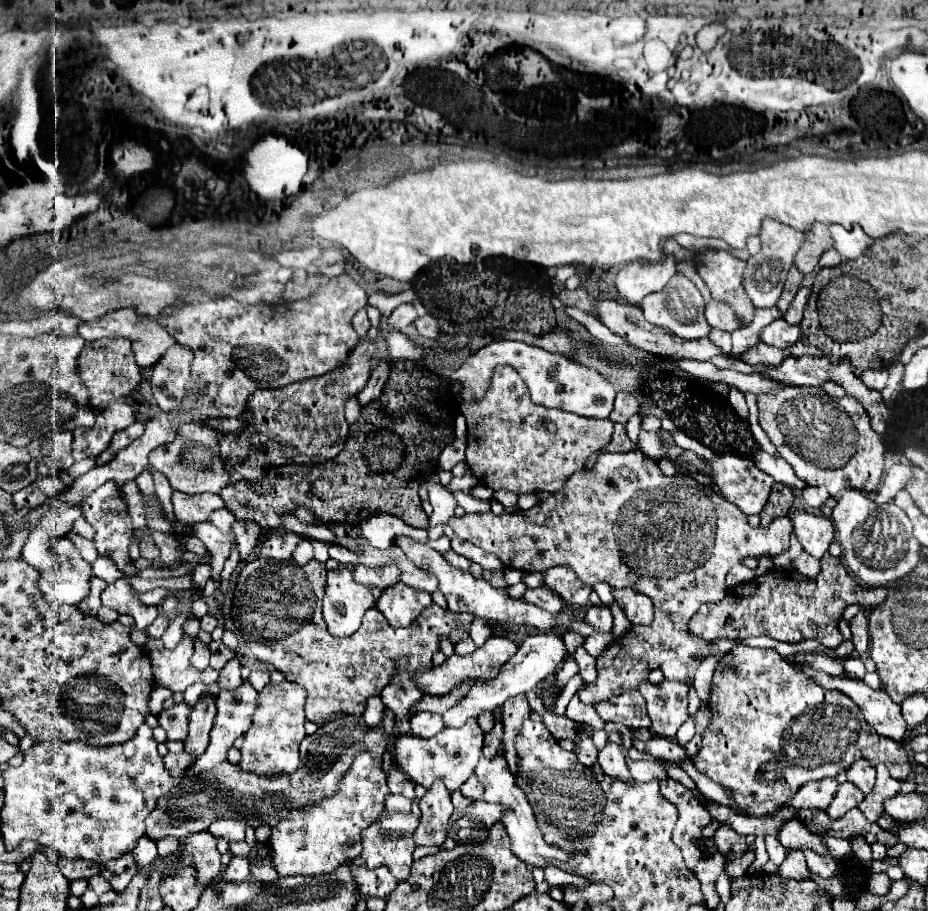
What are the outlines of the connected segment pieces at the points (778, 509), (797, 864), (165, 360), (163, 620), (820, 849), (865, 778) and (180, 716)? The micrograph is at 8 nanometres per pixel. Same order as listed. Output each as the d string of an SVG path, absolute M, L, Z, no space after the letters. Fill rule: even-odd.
M774 484L768 504L764 506L764 510L760 512L760 526L768 528L768 524L776 518L776 516L786 516L790 506L794 502L794 494L788 486L784 484Z
M802 850L788 852L784 864L780 866L780 874L786 878L794 878L794 880L808 878L808 866L806 866L806 858L804 858Z
M174 344L164 352L160 362L152 368L152 392L162 412L174 412L182 408L182 400L190 390L186 380L192 372L192 350Z
M160 614L160 616L152 622L152 626L148 628L148 632L150 632L152 636L156 636L156 638L162 638L162 634L166 632L166 628L168 628L168 618Z
M796 818L788 820L780 834L778 834L778 840L782 846L802 846L802 848L810 848L818 854L828 854L828 850L822 846L822 838L818 834L810 834L808 828L804 828L804 824Z
M856 760L848 770L848 780L852 784L856 784L864 794L872 792L874 788L874 780L876 780L876 768L872 764L868 764L868 760Z
M174 704L170 710L160 712L158 724L166 730L168 740L186 740L188 736L188 716L190 708L182 704Z

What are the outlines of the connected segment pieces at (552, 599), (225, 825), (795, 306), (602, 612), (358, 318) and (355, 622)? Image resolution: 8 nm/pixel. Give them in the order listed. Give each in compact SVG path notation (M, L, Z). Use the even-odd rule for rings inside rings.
M540 586L536 590L526 590L522 594L522 600L528 600L530 604L536 604L542 610L548 610L552 614L560 612L564 608L564 600L560 600L560 596L556 596L556 592L548 592L548 588Z
M214 820L208 828L210 834L214 836L220 836L228 842L240 842L244 840L244 822L240 820Z
M800 288L796 298L792 300L792 304L788 306L788 310L784 314L784 320L788 324L800 324L802 322L802 312L804 312L804 308L808 304L808 298L810 298L810 288Z
M590 606L590 608L586 610L584 620L586 620L586 624L590 624L596 632L610 632L610 628L612 628L612 616L610 616L608 606Z
M362 308L362 310L358 310L356 314L354 314L354 318L352 318L352 328L358 332L358 336L360 338L364 338L366 336L366 332L368 332L368 328L370 328L370 320L368 320L368 316L366 316L366 310Z
M344 566L328 570L326 574L322 616L328 632L332 632L336 638L354 634L360 628L364 612L374 606L370 588L356 584L350 576L352 572ZM338 576L346 576L346 580L338 584Z

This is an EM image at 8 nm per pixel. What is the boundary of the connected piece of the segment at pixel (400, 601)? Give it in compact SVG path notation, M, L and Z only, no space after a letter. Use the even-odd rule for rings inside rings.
M398 582L382 592L380 600L376 602L376 608L392 626L410 626L418 620L420 612L428 608L428 604L432 604L428 592L418 592Z

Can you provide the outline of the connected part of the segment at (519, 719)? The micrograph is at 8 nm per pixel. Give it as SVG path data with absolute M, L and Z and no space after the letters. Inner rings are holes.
M516 696L512 700L506 700L504 704L504 758L510 764L510 770L516 772L518 766L518 758L516 758L516 750L514 750L514 738L520 734L520 726L522 722L528 718L530 706L526 702L526 696Z

